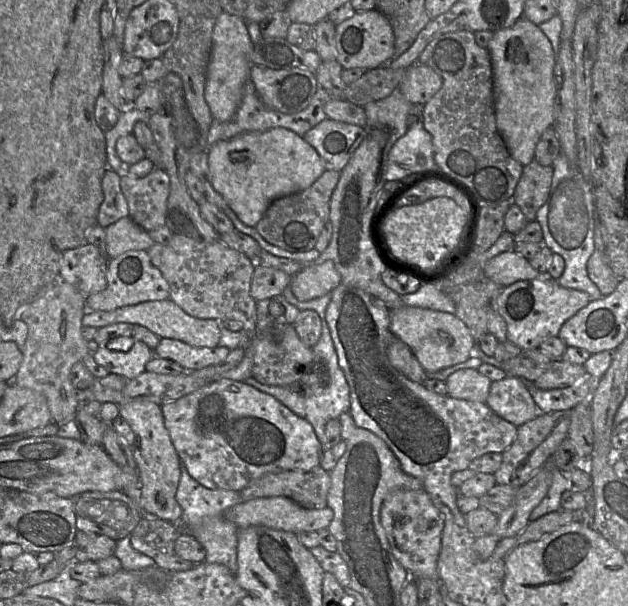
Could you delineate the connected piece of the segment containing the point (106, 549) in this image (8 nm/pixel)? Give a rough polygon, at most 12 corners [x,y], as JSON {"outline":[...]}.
{"outline":[[78,530],[76,562],[97,562],[114,555],[117,542]]}

